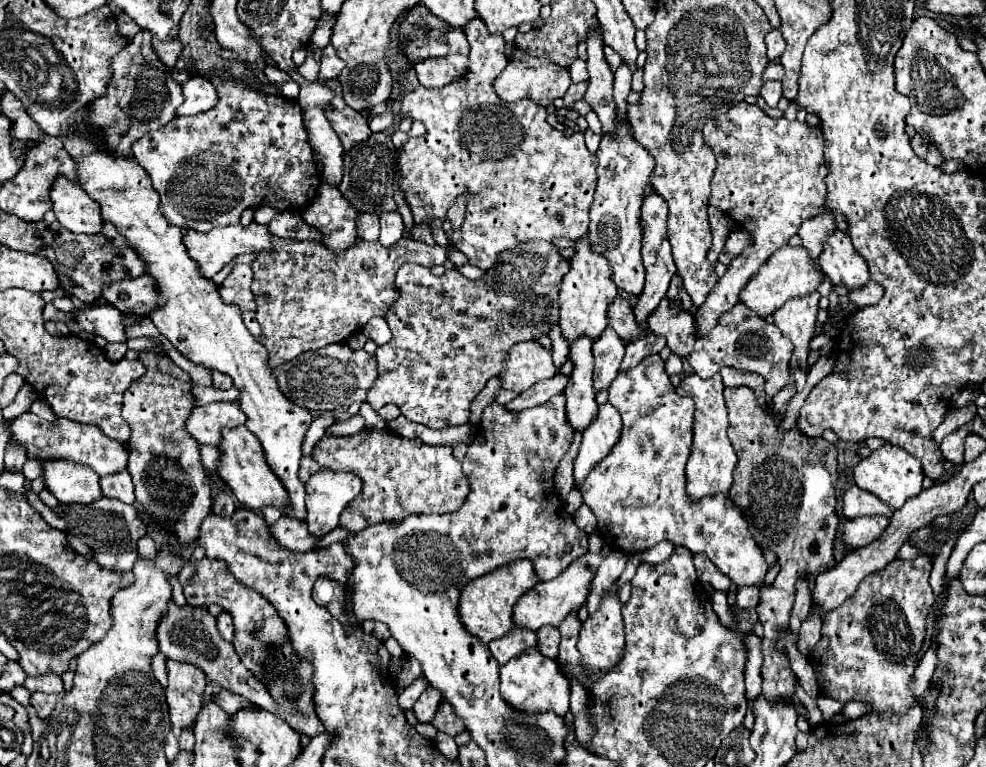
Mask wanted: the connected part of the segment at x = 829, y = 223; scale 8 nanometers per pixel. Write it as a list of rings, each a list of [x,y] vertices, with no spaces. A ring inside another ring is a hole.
[[[823,209],[819,215],[803,221],[799,229],[799,237],[803,239],[803,247],[809,249],[809,253],[817,259],[821,251],[825,249],[825,239],[835,233],[837,221],[835,221],[835,211],[833,209]]]

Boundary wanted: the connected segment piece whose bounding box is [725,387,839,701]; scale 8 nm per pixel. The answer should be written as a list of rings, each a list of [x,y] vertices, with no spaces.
[[[727,387],[725,389],[725,403],[727,403],[727,409],[729,409],[729,439],[733,443],[733,449],[739,457],[737,461],[737,467],[735,467],[735,475],[733,475],[733,487],[731,487],[731,501],[741,509],[743,517],[747,519],[749,523],[749,531],[755,539],[755,543],[761,547],[761,549],[771,549],[775,555],[777,555],[777,561],[779,561],[779,575],[775,579],[775,583],[767,589],[767,591],[761,591],[761,603],[757,607],[759,611],[759,619],[761,619],[761,625],[765,629],[765,635],[763,635],[763,667],[761,667],[761,675],[763,675],[763,695],[765,699],[769,701],[775,701],[775,699],[793,699],[793,693],[795,693],[795,675],[789,667],[789,657],[785,651],[777,649],[777,641],[779,641],[779,635],[781,633],[787,633],[787,627],[789,627],[789,611],[793,607],[793,601],[795,601],[795,583],[797,579],[807,579],[811,575],[817,575],[821,573],[827,563],[833,559],[833,545],[835,545],[835,537],[837,537],[837,527],[839,527],[839,515],[837,515],[837,497],[835,497],[835,479],[837,479],[837,449],[833,445],[833,457],[829,457],[829,449],[831,449],[831,443],[827,443],[825,439],[809,439],[807,435],[803,435],[797,427],[793,427],[791,431],[783,433],[783,439],[779,439],[779,427],[781,427],[781,421],[777,419],[777,415],[769,413],[765,407],[761,407],[757,403],[757,397],[755,397],[755,391],[749,389],[749,387]]]

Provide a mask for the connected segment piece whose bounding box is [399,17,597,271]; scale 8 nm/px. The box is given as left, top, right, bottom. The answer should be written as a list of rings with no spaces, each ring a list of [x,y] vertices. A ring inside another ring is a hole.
[[[481,17],[465,25],[465,35],[471,45],[469,53],[469,73],[459,81],[445,87],[417,87],[403,95],[401,117],[421,121],[427,133],[417,139],[409,139],[399,157],[401,169],[401,189],[405,201],[411,207],[415,223],[439,217],[443,221],[449,241],[469,259],[471,265],[487,271],[497,263],[501,251],[509,251],[527,243],[531,239],[583,239],[589,227],[589,207],[593,203],[593,193],[597,185],[597,157],[585,147],[583,133],[573,133],[565,137],[561,131],[547,123],[547,109],[531,99],[521,99],[517,103],[501,103],[493,91],[493,81],[507,65],[505,41],[501,35],[491,35],[481,21]],[[471,193],[465,223],[459,231],[451,231],[445,223],[447,209],[455,203],[457,195]]]

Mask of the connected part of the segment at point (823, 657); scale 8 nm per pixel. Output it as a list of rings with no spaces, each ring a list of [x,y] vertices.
[[[917,557],[913,561],[895,559],[883,571],[869,575],[863,583],[859,583],[853,597],[849,597],[841,607],[827,611],[823,617],[821,639],[809,653],[809,663],[817,671],[821,695],[827,695],[839,703],[843,701],[863,701],[871,711],[893,711],[897,717],[905,715],[917,703],[913,689],[909,687],[919,665],[917,653],[923,649],[925,641],[925,621],[929,609],[935,601],[935,593],[929,585],[933,561],[929,557]]]

